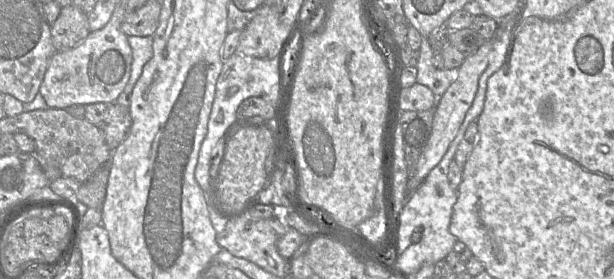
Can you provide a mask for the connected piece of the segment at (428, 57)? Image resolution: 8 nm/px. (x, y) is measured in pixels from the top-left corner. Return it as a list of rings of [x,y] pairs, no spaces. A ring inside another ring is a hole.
[[[423,37],[420,46],[420,57],[417,63],[416,82],[427,86],[436,97],[442,97],[448,87],[458,78],[459,68],[437,69],[432,63],[434,53],[428,41]]]

